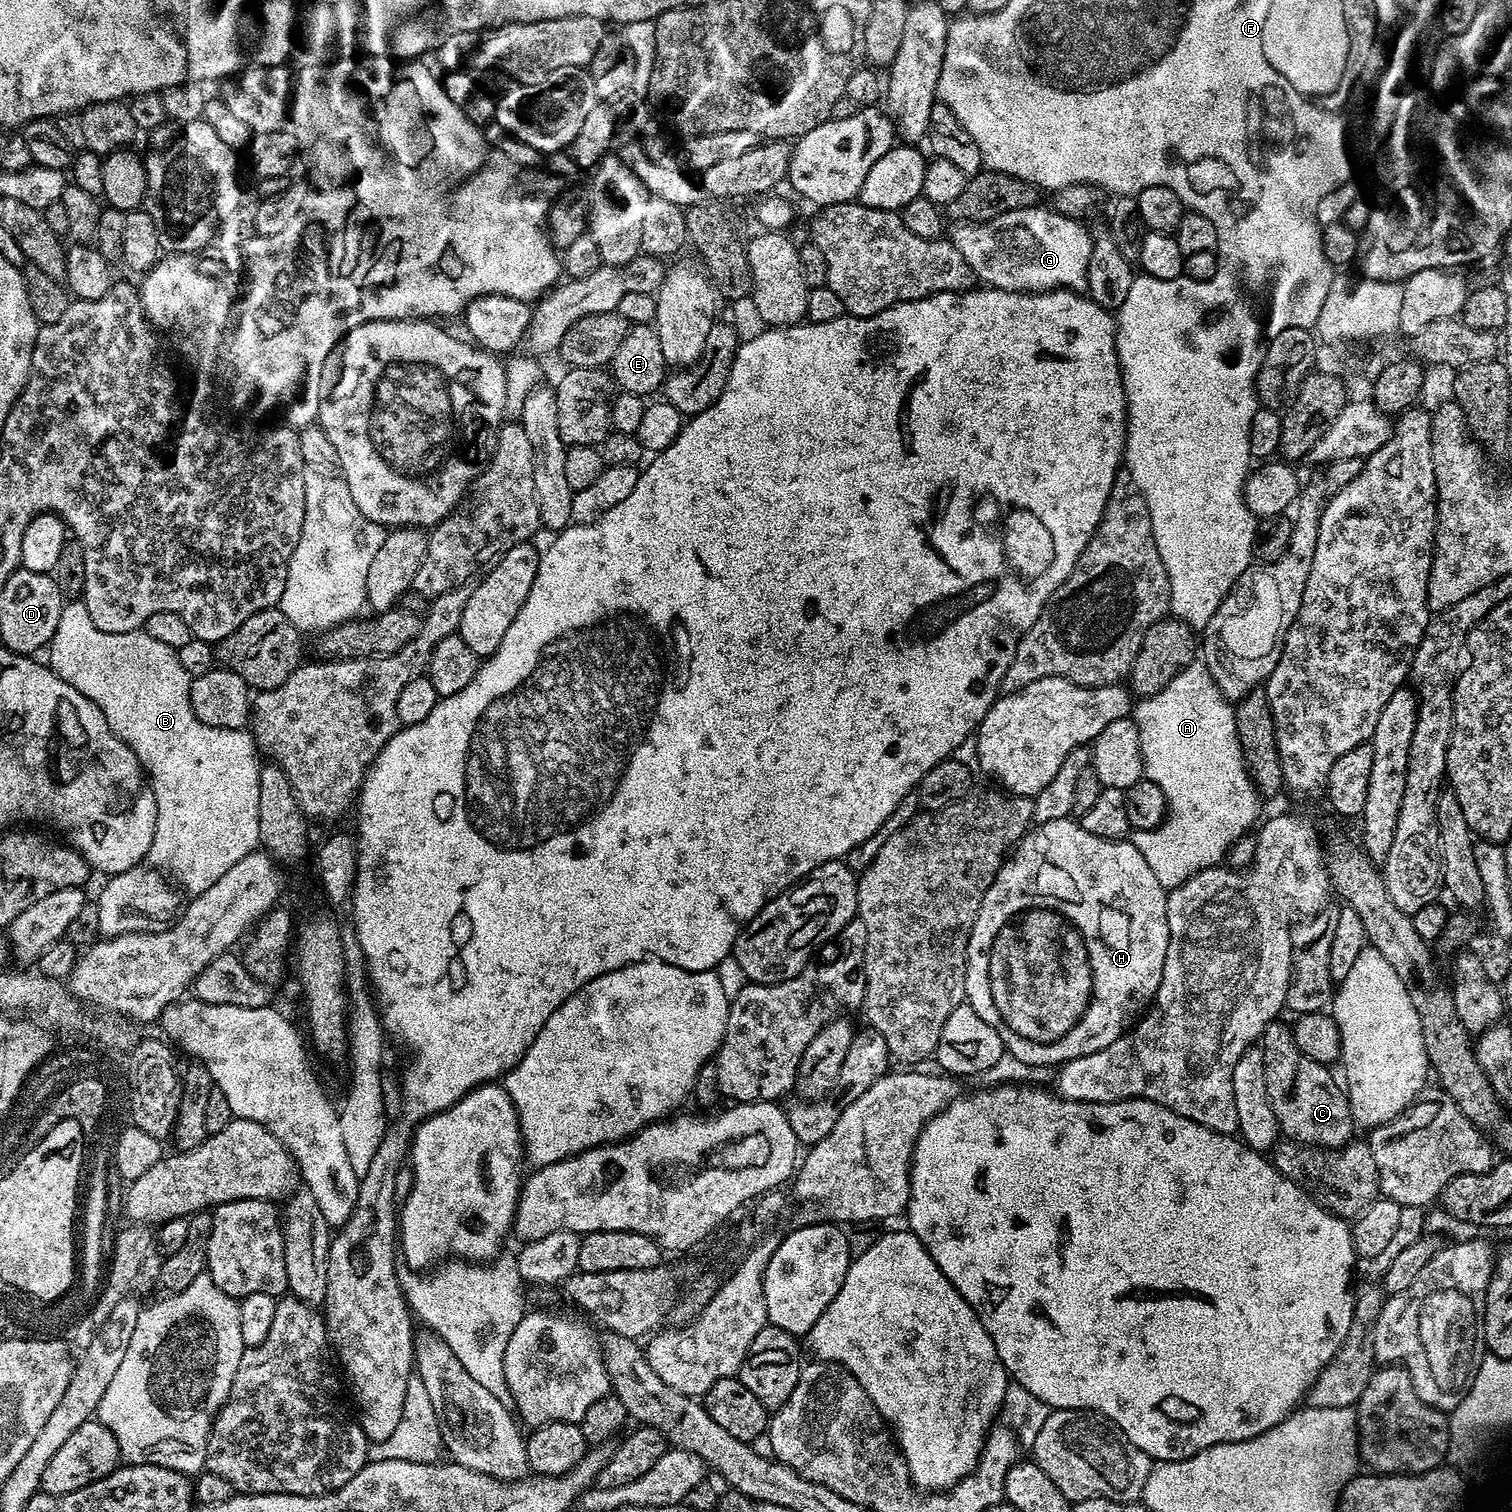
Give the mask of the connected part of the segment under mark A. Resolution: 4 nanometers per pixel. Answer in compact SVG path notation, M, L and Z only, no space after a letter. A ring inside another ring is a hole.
M1207 663L1188 664L1173 680L1166 682L1158 694L1143 697L1135 705L1134 719L1144 759L1144 776L1162 790L1168 810L1164 823L1152 832L1133 831L1130 843L1146 858L1160 885L1171 890L1194 874L1217 867L1227 857L1232 844L1257 827L1262 797L1244 766L1233 705L1220 692Z

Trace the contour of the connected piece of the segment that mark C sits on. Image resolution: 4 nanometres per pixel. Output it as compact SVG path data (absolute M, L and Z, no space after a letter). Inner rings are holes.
M1280 1023L1267 1024L1258 1041L1262 1062L1264 1063L1266 1094L1270 1098L1270 1106L1274 1110L1277 1129L1283 1135L1285 1132L1288 1135L1285 1137L1289 1141L1298 1144L1306 1144L1313 1148L1323 1148L1325 1150L1344 1147L1353 1139L1352 1128L1354 1129L1352 1111L1348 1105L1345 1089L1341 1087L1338 1080L1338 1085L1336 1085L1335 1078L1328 1073L1331 1071L1325 1065L1314 1062L1309 1056L1302 1054L1302 1050L1298 1050L1293 1029L1289 1025L1287 1028L1286 1025Z

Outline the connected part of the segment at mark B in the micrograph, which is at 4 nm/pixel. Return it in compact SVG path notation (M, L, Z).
M83 602L65 603L58 630L46 649L47 663L70 686L74 686L106 718L110 730L138 758L154 794L156 825L150 842L147 863L161 873L169 874L188 891L189 897L202 894L230 870L246 854L257 851L260 844L258 830L258 774L261 761L256 760L258 749L251 731L226 730L206 726L190 706L192 677L182 668L177 649L150 638L143 630L135 632L103 632L94 626L90 610Z

